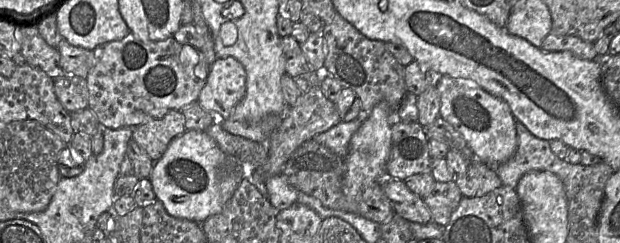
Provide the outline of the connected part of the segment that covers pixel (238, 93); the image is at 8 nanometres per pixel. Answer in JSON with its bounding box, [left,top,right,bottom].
[198,57,247,123]

